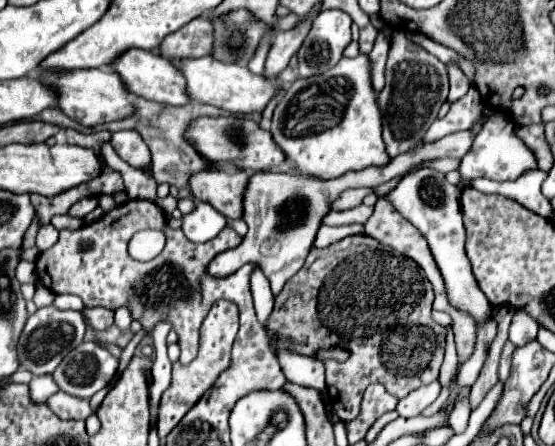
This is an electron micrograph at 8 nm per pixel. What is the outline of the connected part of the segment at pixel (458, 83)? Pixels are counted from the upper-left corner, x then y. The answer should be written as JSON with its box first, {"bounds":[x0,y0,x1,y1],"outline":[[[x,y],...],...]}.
{"bounds":[448,65,470,101],"outline":[[[448,65],[448,73],[450,73],[450,95],[448,95],[448,101],[456,101],[462,95],[466,95],[466,91],[470,89],[470,81],[458,69],[458,65]]]}

